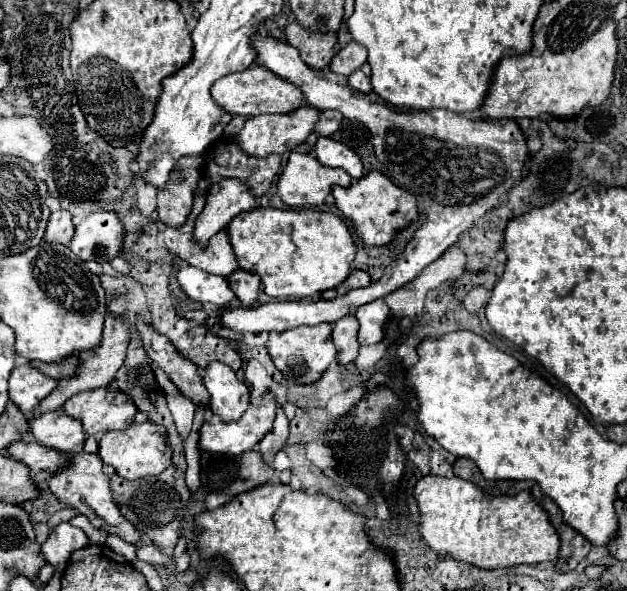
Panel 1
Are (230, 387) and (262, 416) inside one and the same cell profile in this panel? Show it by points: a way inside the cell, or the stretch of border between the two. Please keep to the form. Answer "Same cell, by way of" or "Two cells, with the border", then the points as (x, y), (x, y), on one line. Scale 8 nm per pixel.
Two cells, with the border (214, 415), (218, 415), (225, 423), (235, 422), (242, 417), (242, 414), (247, 410), (247, 407), (250, 407), (251, 403)

